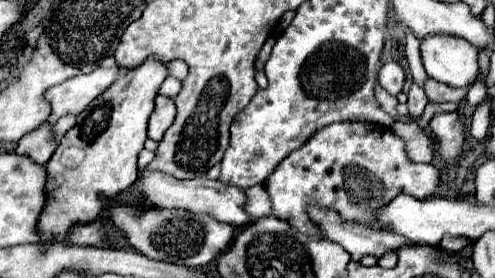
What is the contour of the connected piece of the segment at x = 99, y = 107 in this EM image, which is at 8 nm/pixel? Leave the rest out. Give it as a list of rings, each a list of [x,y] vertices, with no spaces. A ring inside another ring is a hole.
[[[147,57],[145,63],[123,73],[103,95],[99,95],[89,105],[89,113],[85,109],[77,115],[77,125],[63,135],[53,157],[45,165],[45,189],[49,193],[49,201],[39,219],[39,233],[43,237],[63,237],[75,221],[93,221],[101,215],[103,201],[113,199],[135,183],[137,155],[147,139],[147,121],[155,107],[153,103],[159,87],[167,75],[167,63]]]

